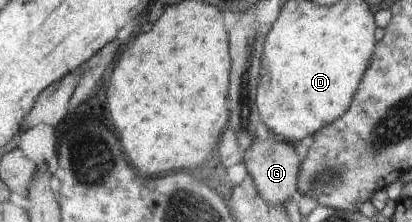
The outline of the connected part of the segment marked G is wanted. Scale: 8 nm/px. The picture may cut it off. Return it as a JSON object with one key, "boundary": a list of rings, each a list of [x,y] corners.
{"boundary":[[[272,135],[261,143],[256,140],[243,152],[243,161],[247,171],[253,178],[260,196],[271,205],[285,205],[288,198],[296,197],[297,176],[300,170],[300,158],[294,149],[294,144],[277,139]]]}

